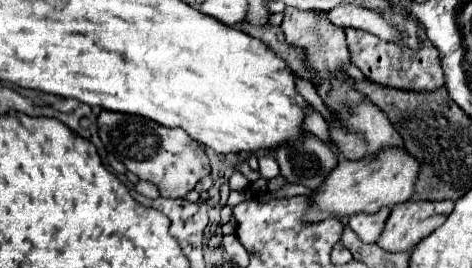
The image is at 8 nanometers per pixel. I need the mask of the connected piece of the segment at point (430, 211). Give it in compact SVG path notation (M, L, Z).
M411 199L393 205L389 219L377 239L377 245L385 251L409 251L423 237L433 233L445 223L453 211L453 201L419 201Z

